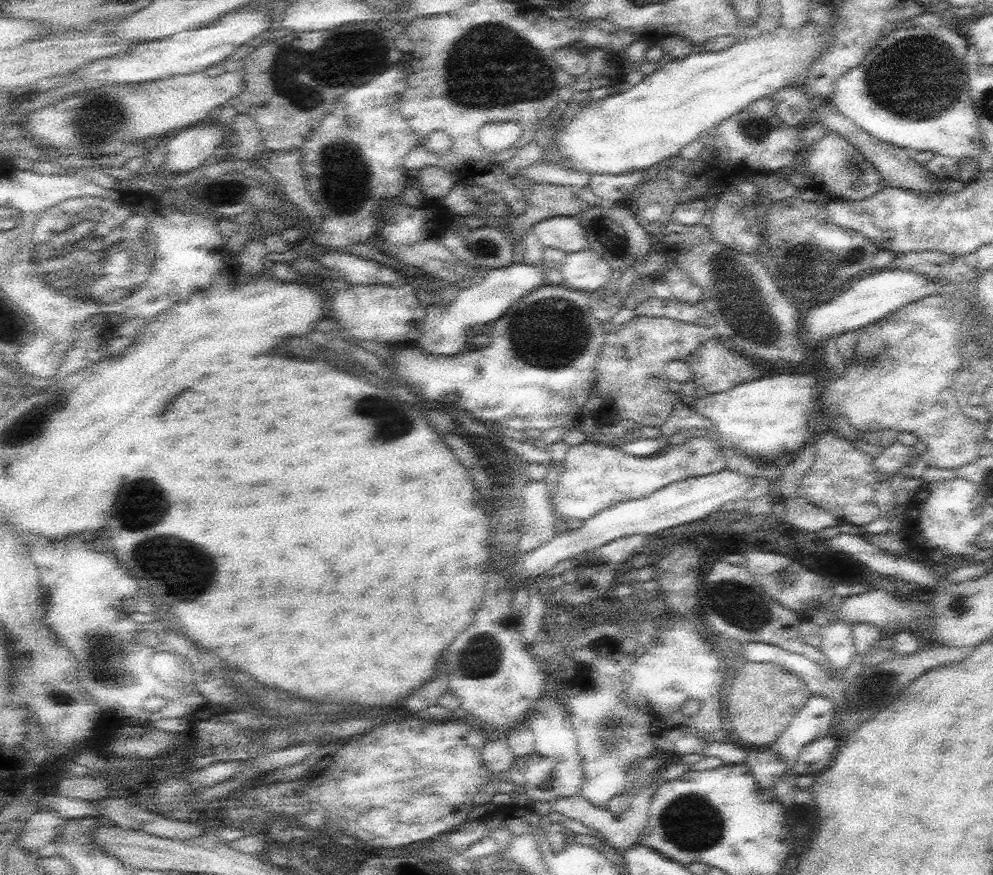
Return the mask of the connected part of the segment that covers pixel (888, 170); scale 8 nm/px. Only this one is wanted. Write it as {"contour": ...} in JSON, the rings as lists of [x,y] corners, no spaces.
{"contour":[[[824,98],[824,100],[825,104],[816,112],[818,122],[822,122],[828,129],[839,132],[844,138],[855,144],[864,153],[864,156],[874,163],[888,187],[916,190],[917,192],[923,192],[923,194],[941,191],[939,187],[941,182],[938,177],[932,171],[928,171],[926,165],[912,160],[911,156],[908,156],[906,148],[894,146],[894,144],[886,144],[886,142],[874,138],[872,134],[868,134],[868,132],[864,132],[862,128],[858,127],[853,120],[844,116],[830,98]]]}

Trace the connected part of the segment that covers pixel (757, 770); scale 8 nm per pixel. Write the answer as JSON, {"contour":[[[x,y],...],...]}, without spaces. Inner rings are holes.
{"contour":[[[761,748],[760,751],[762,751],[762,756],[752,752],[752,756],[750,756],[752,766],[750,768],[752,768],[752,774],[758,781],[761,790],[772,791],[781,774],[786,772],[786,762],[774,750]]]}

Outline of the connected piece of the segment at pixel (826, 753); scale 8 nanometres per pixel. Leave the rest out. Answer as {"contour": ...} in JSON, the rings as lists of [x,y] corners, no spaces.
{"contour":[[[833,732],[813,740],[808,746],[804,746],[796,766],[792,768],[789,775],[794,777],[807,774],[815,776],[819,772],[828,770],[838,754],[841,742],[841,738]]]}

